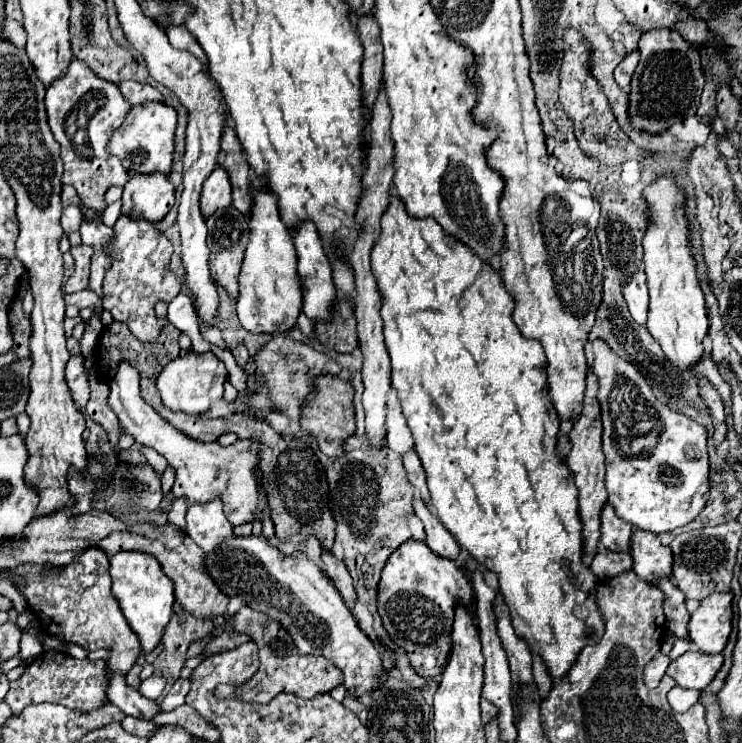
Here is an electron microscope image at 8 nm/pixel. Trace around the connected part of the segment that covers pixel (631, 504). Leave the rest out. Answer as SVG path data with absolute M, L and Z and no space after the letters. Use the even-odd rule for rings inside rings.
M598 339L592 343L592 347L596 355L592 371L600 379L598 401L602 407L602 423L604 423L602 449L606 455L608 503L616 509L616 515L620 519L632 523L636 529L644 529L656 535L688 525L704 509L706 495L710 489L706 427L660 403L652 395L652 389L644 383L642 375L636 371L636 367L620 357L614 357L614 351L610 351L606 343Z

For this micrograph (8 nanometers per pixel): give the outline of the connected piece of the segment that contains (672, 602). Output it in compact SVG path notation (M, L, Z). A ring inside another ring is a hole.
M670 577L658 579L656 587L664 593L664 615L666 615L668 631L672 631L672 635L678 639L688 639L690 613L684 607L682 591L678 591L678 587L674 587Z

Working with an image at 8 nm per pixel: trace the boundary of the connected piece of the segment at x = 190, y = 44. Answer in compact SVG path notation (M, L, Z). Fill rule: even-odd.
M180 25L180 27L168 27L168 39L170 39L170 43L176 49L186 49L192 55L196 55L198 59L202 59L202 63L208 65L208 59L204 55L204 49L198 45L198 41L190 35L190 31L184 25Z

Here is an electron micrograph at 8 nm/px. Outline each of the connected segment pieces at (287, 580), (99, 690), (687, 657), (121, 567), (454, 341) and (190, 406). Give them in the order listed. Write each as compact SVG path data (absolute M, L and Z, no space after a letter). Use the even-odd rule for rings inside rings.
M232 537L222 547L206 557L206 571L214 583L228 597L242 597L252 609L268 613L290 631L300 653L322 655L330 659L344 673L344 687L352 695L366 695L372 691L374 679L382 673L382 655L394 659L388 647L382 653L362 633L354 615L344 605L340 593L320 573L318 565L308 561L304 553L284 555L272 547L264 537Z
M44 651L26 667L24 675L18 681L10 683L10 689L6 693L6 703L10 705L14 715L20 715L22 709L32 703L58 703L68 709L90 711L108 703L106 697L108 681L110 675L106 669L106 661L88 661L88 659L78 661L68 653Z
M686 651L682 657L674 659L668 667L668 675L684 689L706 689L708 683L716 677L724 663L722 653L708 655L702 651Z
M136 551L118 553L110 557L110 575L112 575L112 597L118 601L128 625L140 637L144 653L150 653L160 643L164 627L172 617L174 587L170 579L164 575L162 567L158 567L152 555L142 555Z
M392 197L386 213L382 215L382 235L372 251L372 263L374 263L374 277L378 281L380 293L384 297L382 305L382 319L384 319L384 337L386 347L392 359L392 385L398 391L398 397L402 401L402 413L408 421L408 427L412 431L416 453L422 461L422 467L426 471L426 483L432 495L432 507L444 527L456 537L456 541L470 551L470 555L484 565L488 571L496 573L498 577L498 589L510 609L512 625L520 637L524 637L528 649L532 653L538 653L544 659L544 665L548 673L558 679L564 677L570 667L574 665L578 653L586 645L596 645L600 637L604 635L604 619L596 605L596 587L598 579L592 575L592 571L582 563L584 551L584 537L582 537L582 521L578 515L578 497L576 497L576 485L574 477L568 471L568 465L564 459L556 453L558 443L558 431L560 431L560 419L556 415L556 409L552 401L548 399L548 383L546 383L546 357L538 341L522 337L518 327L514 327L512 321L512 309L514 299L500 283L498 273L488 265L482 263L476 255L470 255L470 249L462 243L458 243L454 237L446 235L442 227L432 219L414 219L406 215L406 209L398 197ZM588 607L588 617L576 617L576 611Z
M212 351L202 355L190 353L190 355L180 355L178 359L170 361L162 369L158 379L158 391L160 391L162 403L172 411L196 415L196 413L206 413L214 401L222 399L226 381L228 381L228 371Z

